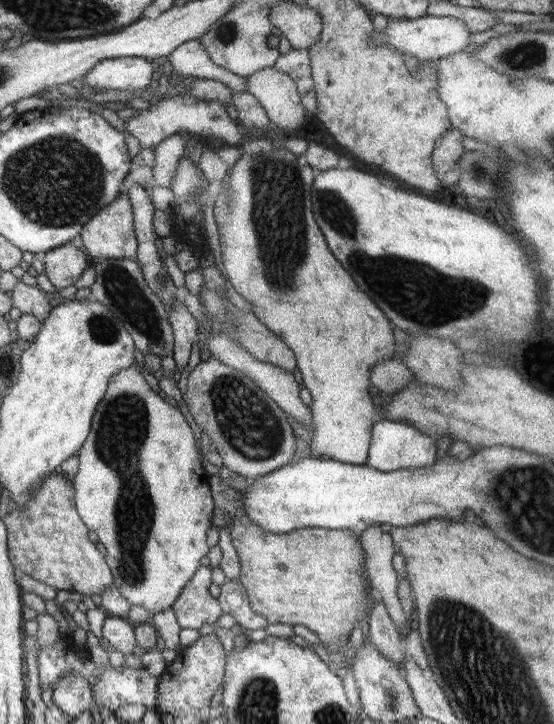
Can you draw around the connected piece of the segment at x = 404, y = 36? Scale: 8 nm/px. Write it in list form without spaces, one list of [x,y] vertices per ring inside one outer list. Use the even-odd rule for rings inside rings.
[[[425,15],[412,20],[393,19],[386,24],[385,32],[395,50],[404,55],[415,56],[418,61],[434,61],[471,47],[471,43],[468,43],[468,28],[460,20],[451,17]]]

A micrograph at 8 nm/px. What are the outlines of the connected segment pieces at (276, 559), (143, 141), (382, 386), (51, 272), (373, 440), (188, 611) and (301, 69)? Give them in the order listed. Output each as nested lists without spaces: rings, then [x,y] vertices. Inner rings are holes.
[[[210,470],[208,484],[214,504],[210,524],[219,532],[229,527],[231,542],[235,552],[238,553],[241,567],[237,582],[243,585],[251,610],[265,618],[269,625],[276,623],[291,625],[291,627],[303,625],[317,634],[320,644],[325,649],[331,650],[332,657],[339,659],[344,653],[348,653],[349,640],[358,631],[359,623],[367,618],[374,604],[374,593],[370,582],[368,580],[365,584],[359,572],[366,563],[366,554],[356,534],[348,528],[343,530],[300,528],[283,534],[264,531],[248,519],[242,505],[244,496],[241,496],[239,491],[226,486],[215,471]],[[342,638],[347,638],[345,646],[338,645]]]
[[[170,92],[159,99],[151,102],[150,109],[139,110],[129,121],[124,122],[125,132],[137,138],[139,146],[155,148],[162,140],[165,140],[178,130],[186,130],[193,138],[202,142],[213,140],[218,137],[224,140],[228,146],[233,146],[241,140],[237,125],[233,123],[226,112],[226,106],[217,100],[205,100],[194,97],[188,92]]]
[[[393,359],[373,365],[367,378],[369,378],[371,386],[387,395],[399,393],[401,389],[405,389],[411,381],[415,380],[407,367]]]
[[[70,242],[48,250],[44,254],[44,274],[56,290],[74,284],[84,268],[86,253],[73,247]]]
[[[376,420],[370,432],[370,441],[366,453],[366,465],[379,472],[391,472],[407,468],[425,468],[435,461],[438,442],[434,435],[423,434],[405,423]]]
[[[200,565],[170,606],[180,629],[198,631],[205,624],[215,623],[222,614],[218,600],[211,597],[207,589],[209,584],[211,584],[211,568]]]
[[[291,49],[285,54],[279,54],[273,67],[277,72],[286,74],[295,83],[304,112],[316,114],[316,94],[307,50]]]

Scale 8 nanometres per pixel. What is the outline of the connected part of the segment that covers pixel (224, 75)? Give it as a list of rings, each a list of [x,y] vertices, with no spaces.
[[[188,40],[168,54],[168,70],[181,78],[205,78],[225,85],[232,92],[246,90],[246,80],[217,66],[197,40]]]

